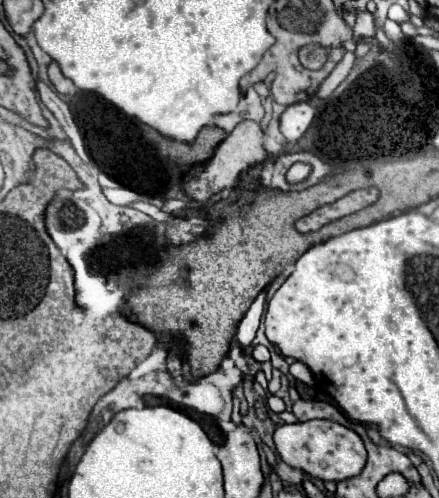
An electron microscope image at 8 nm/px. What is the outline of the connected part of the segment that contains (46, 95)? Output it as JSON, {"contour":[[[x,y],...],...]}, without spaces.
{"contour":[[[40,78],[36,80],[36,90],[38,90],[40,102],[54,114],[54,118],[56,118],[56,120],[60,122],[60,126],[64,128],[64,132],[66,132],[66,136],[70,138],[70,142],[72,142],[76,154],[78,154],[84,162],[90,164],[92,158],[90,158],[88,148],[86,148],[86,144],[84,144],[84,138],[82,138],[82,134],[80,134],[80,130],[78,130],[78,126],[76,126],[76,122],[74,122],[74,118],[72,118],[72,114],[70,114],[68,104],[66,104],[46,82],[42,82]]]}

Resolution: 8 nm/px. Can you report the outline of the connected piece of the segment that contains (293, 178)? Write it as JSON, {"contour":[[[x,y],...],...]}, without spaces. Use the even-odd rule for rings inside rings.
{"contour":[[[298,162],[298,164],[294,164],[294,166],[288,170],[288,176],[286,176],[286,178],[288,178],[288,182],[302,182],[308,174],[310,174],[310,166]]]}

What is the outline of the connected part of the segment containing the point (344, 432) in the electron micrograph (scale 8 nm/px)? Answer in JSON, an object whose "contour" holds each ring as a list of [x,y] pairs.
{"contour":[[[308,420],[308,422],[296,422],[296,424],[282,424],[274,430],[274,444],[278,456],[290,464],[292,468],[304,470],[314,478],[320,480],[332,480],[340,482],[346,478],[352,478],[362,472],[364,460],[366,460],[366,448],[360,440],[360,436],[330,420]]]}

